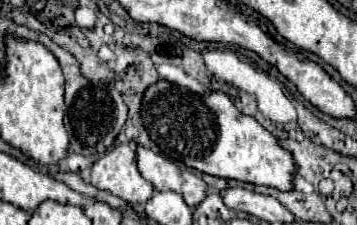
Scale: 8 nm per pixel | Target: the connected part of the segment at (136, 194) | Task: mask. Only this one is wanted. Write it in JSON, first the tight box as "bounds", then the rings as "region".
{"bounds":[92,142,154,204],"region":[[[130,142],[116,144],[100,160],[94,162],[92,184],[130,204],[146,204],[154,192],[154,186],[138,170],[136,148]]]}

